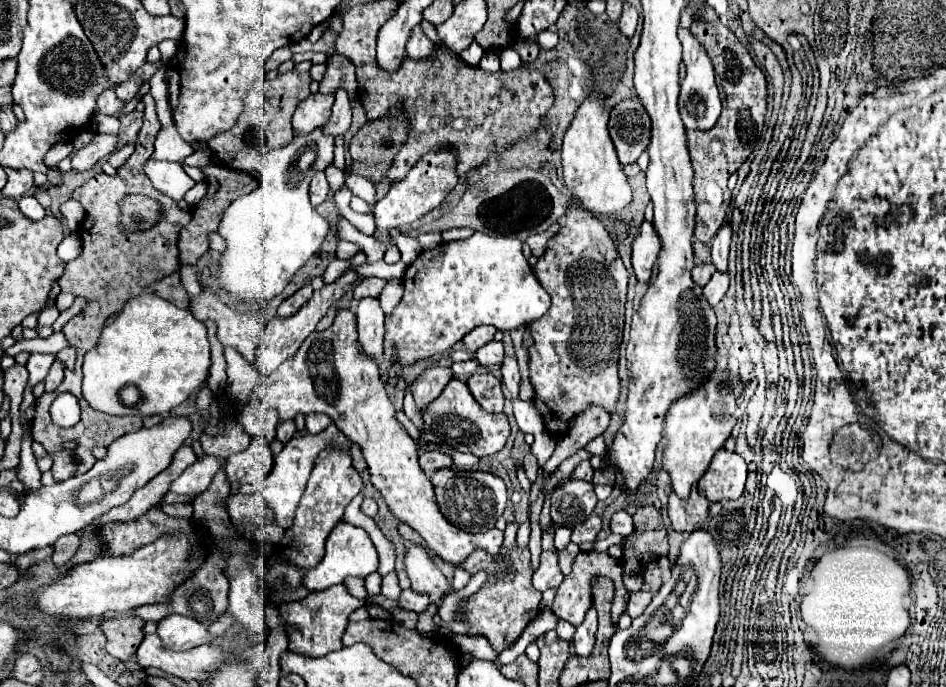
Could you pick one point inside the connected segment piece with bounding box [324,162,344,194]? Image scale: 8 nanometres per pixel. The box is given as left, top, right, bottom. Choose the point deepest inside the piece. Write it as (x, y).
(335, 177)

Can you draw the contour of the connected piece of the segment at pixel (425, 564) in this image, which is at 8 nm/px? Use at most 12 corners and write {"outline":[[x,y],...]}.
{"outline":[[412,544],[404,558],[412,590],[440,606],[450,582]]}

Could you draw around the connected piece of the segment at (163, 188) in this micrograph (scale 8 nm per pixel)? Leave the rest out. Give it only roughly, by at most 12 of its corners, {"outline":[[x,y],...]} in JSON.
{"outline":[[148,160],[156,190],[180,202],[196,184],[178,162]]}

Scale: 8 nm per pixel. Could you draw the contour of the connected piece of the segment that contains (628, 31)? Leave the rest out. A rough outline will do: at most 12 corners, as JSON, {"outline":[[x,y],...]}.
{"outline":[[628,4],[624,8],[618,28],[630,38],[638,24],[638,12]]}

